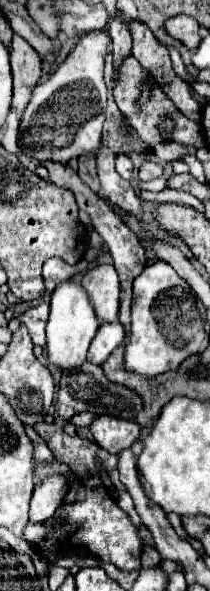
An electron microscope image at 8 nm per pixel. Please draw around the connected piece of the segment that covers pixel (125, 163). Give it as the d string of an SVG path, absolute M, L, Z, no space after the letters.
M119 154L117 156L117 172L121 174L121 178L125 178L125 180L131 180L131 176L133 176L133 164L131 164L131 160L125 156L125 154Z

